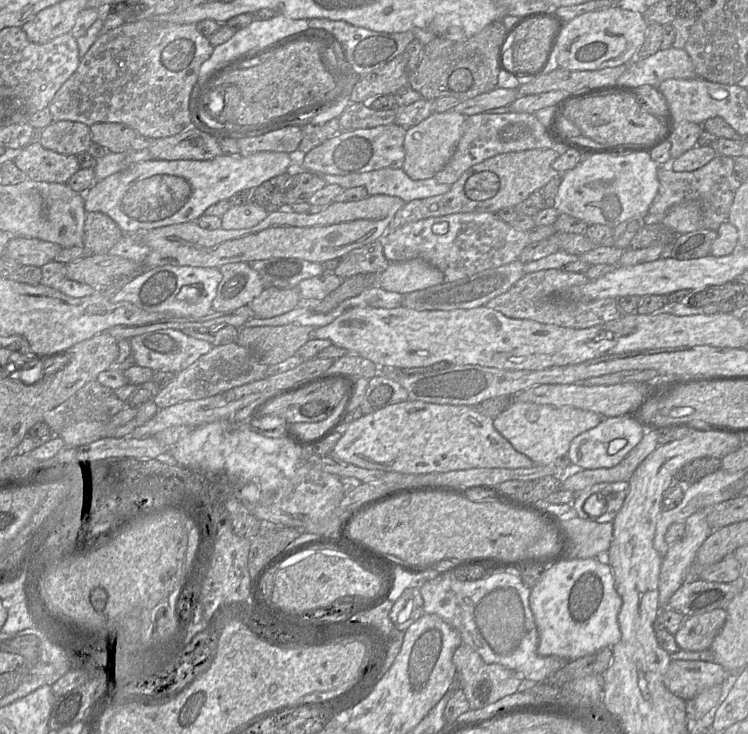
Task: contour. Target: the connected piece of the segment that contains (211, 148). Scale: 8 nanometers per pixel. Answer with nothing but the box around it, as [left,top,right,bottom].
[148,128,222,160]

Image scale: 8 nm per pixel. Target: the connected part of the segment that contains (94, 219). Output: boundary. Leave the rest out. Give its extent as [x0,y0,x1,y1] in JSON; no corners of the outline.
[83,212,124,254]

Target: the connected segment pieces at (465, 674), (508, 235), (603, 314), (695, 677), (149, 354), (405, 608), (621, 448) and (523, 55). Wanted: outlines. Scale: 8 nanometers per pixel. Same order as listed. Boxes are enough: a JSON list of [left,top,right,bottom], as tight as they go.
[[452,644,522,710],[378,213,530,282],[486,269,622,329],[665,660,731,701],[129,328,213,373],[390,587,424,631],[567,415,644,469],[513,18,558,75]]

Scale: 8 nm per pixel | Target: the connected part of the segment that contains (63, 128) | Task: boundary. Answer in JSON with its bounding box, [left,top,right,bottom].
[39,120,91,154]

